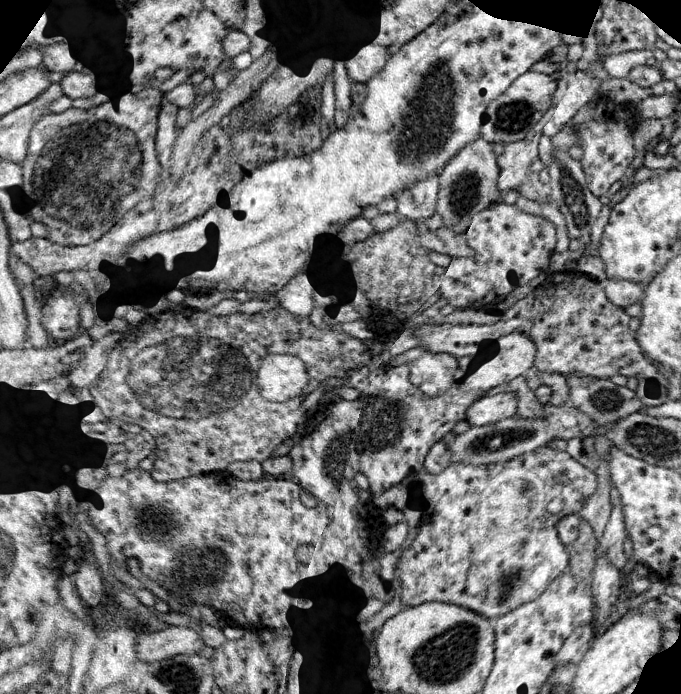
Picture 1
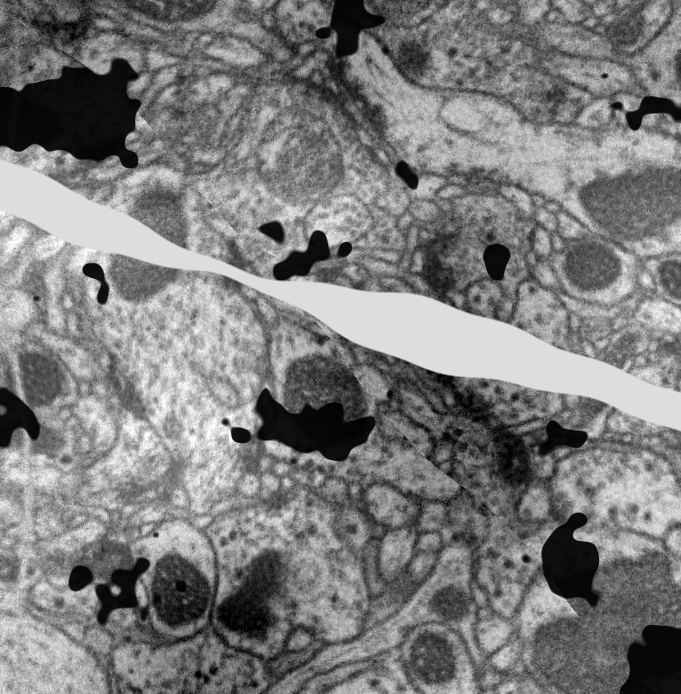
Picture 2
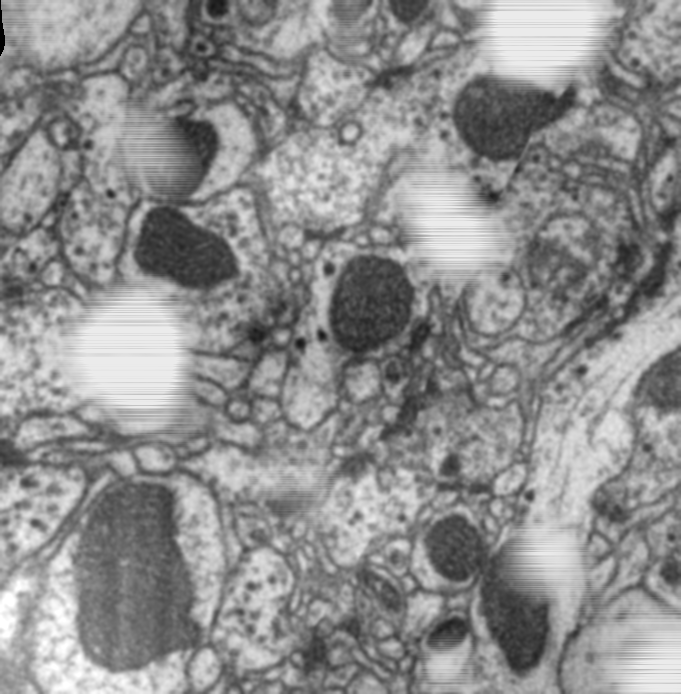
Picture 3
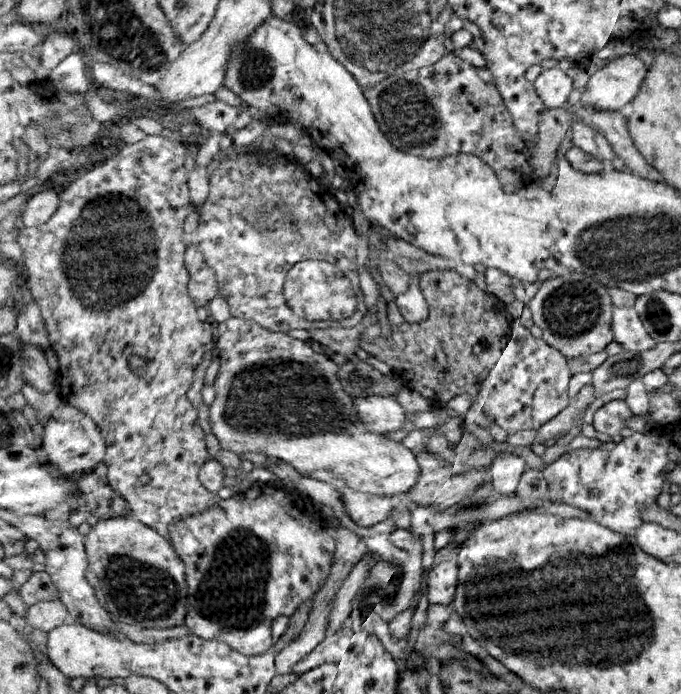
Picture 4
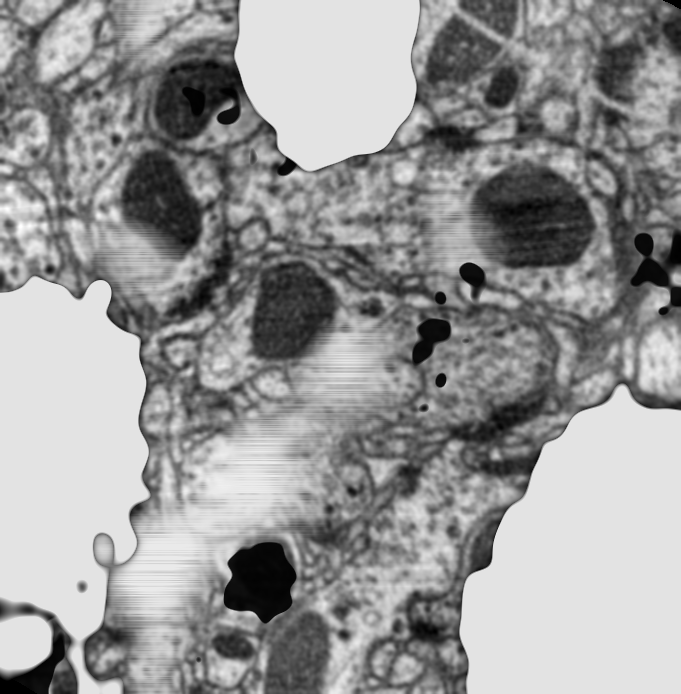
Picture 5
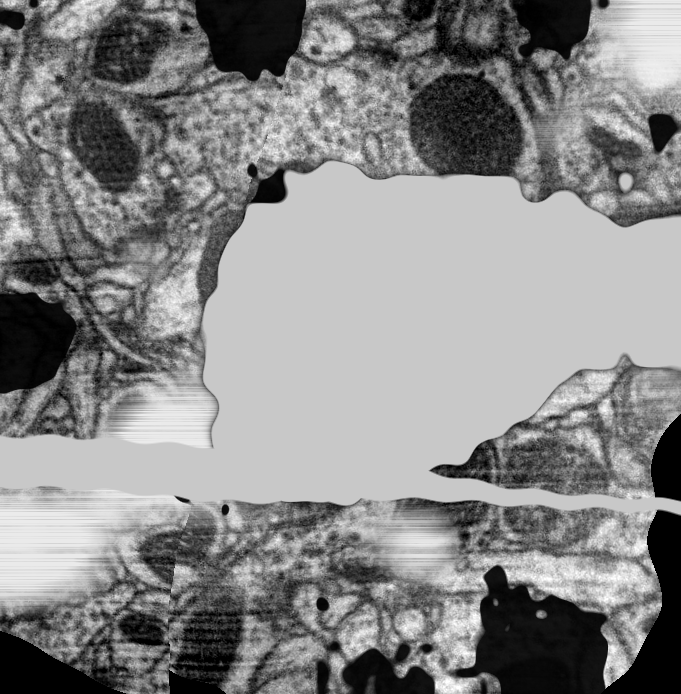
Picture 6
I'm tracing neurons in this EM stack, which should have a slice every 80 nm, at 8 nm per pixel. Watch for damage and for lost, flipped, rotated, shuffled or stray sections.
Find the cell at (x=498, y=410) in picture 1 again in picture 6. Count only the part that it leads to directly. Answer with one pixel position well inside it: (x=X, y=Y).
(x=106, y=298)

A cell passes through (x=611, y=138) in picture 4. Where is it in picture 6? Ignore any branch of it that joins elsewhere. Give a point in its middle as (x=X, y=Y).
(x=301, y=652)

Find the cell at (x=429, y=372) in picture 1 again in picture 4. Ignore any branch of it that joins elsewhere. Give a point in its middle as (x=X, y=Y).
(x=383, y=415)

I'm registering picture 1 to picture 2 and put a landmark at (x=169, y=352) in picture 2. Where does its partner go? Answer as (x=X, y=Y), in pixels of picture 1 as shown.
(x=247, y=568)

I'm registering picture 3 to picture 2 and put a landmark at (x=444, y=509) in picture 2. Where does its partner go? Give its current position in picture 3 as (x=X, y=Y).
(x=271, y=414)

